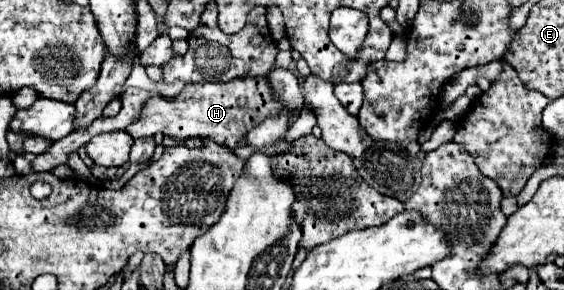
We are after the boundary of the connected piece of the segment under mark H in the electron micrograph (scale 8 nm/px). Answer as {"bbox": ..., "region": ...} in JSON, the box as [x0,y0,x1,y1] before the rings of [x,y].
{"bbox":[127,77,281,149],"region":[[[245,77],[229,83],[205,83],[205,85],[187,85],[177,97],[165,99],[165,97],[153,97],[145,103],[141,119],[127,127],[127,133],[133,139],[145,139],[155,137],[161,133],[163,137],[175,139],[175,141],[187,141],[187,139],[211,139],[219,145],[225,145],[227,149],[237,149],[239,143],[245,145],[243,137],[245,133],[263,121],[267,115],[275,115],[281,109],[275,95],[271,95],[271,89],[267,87],[265,79],[257,77]]]}

